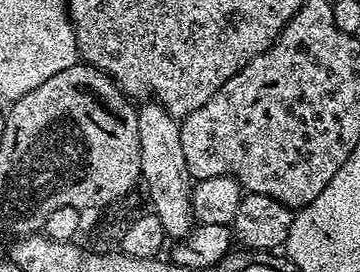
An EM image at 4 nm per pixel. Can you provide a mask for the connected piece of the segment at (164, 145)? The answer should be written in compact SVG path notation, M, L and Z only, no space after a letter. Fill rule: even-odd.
M155 100L144 101L138 107L138 142L141 146L142 183L147 184L150 207L161 220L163 233L170 239L182 239L195 225L192 214L191 189L193 177L182 153L180 123Z

